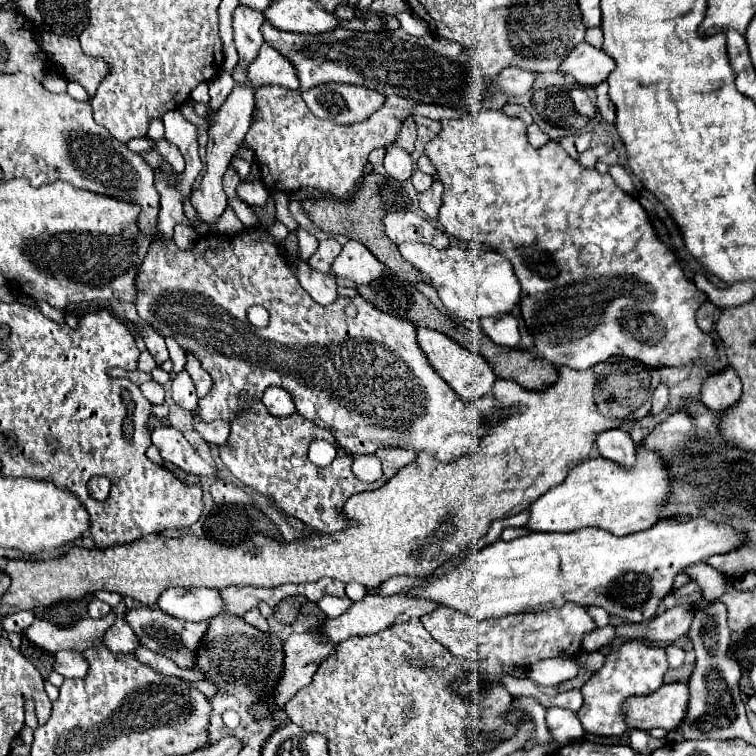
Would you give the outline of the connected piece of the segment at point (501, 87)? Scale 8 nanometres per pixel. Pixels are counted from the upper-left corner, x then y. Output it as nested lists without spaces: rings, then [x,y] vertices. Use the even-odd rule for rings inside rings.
[[[519,67],[505,69],[493,81],[491,89],[495,89],[495,97],[491,97],[491,103],[487,101],[487,105],[483,109],[501,109],[511,95],[527,93],[533,87],[537,75],[539,73],[535,73],[535,71],[525,71],[525,69],[519,69]]]

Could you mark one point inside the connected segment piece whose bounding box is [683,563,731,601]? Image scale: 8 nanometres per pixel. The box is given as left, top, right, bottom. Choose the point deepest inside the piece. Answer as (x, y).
(713, 583)

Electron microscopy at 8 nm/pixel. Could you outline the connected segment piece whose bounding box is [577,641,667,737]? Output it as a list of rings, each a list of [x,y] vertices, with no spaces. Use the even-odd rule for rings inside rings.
[[[629,641],[621,647],[615,647],[609,655],[605,665],[581,687],[583,693],[583,707],[577,711],[577,717],[583,725],[585,731],[595,733],[595,735],[623,735],[627,731],[627,721],[625,721],[625,713],[623,713],[623,701],[629,697],[637,697],[637,695],[651,695],[653,691],[657,691],[663,685],[663,675],[667,671],[667,657],[665,657],[665,649],[661,647],[647,647],[641,645],[637,641]]]

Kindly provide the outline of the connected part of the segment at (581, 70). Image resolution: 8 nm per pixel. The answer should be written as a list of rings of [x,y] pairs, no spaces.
[[[579,43],[567,61],[561,65],[561,73],[569,73],[581,85],[599,85],[607,81],[609,73],[615,69],[613,57],[603,53],[601,49],[591,47],[589,43]]]

